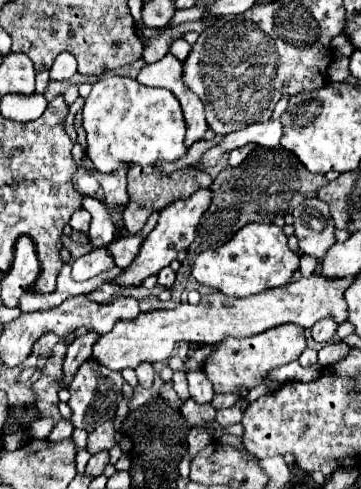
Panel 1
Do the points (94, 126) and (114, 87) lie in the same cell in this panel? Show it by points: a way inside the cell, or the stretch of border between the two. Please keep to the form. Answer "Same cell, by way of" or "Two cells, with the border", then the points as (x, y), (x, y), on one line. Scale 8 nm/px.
Same cell, by way of (98, 107)

